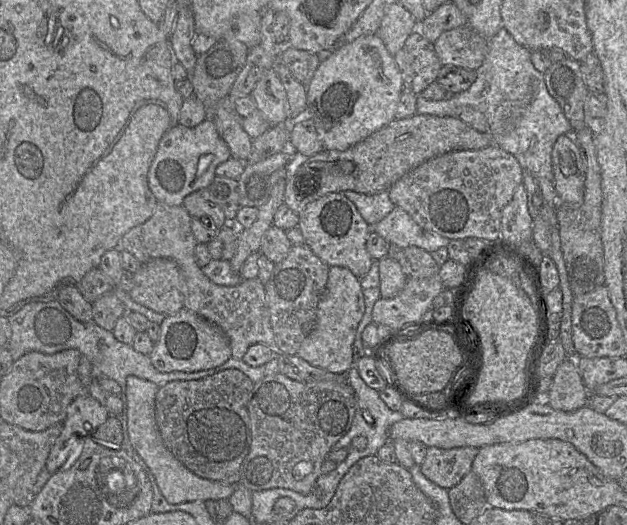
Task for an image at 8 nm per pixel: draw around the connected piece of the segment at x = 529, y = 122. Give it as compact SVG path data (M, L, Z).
M501 28L488 39L488 52L483 64L476 70L477 78L469 89L447 100L429 100L418 95L416 111L419 114L440 117L458 117L478 132L489 133L492 143L512 154L523 168L523 184L527 191L528 211L532 220L539 215L533 204L533 195L540 189L537 178L555 181L552 150L557 138L572 131L560 105L549 94L544 74L536 70L531 51L519 45L511 34Z

